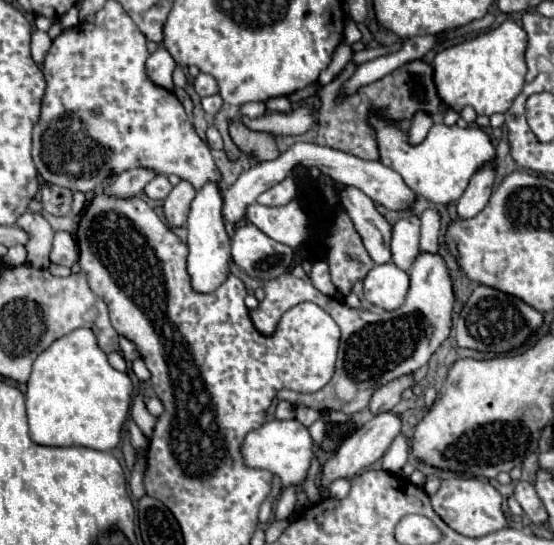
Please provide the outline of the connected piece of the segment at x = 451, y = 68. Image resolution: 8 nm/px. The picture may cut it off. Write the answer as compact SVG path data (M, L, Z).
M506 20L500 26L474 36L472 40L440 50L434 58L434 82L438 84L438 94L456 112L464 106L472 106L484 116L492 116L496 112L504 114L524 86L526 44L528 34L524 28L512 20Z

